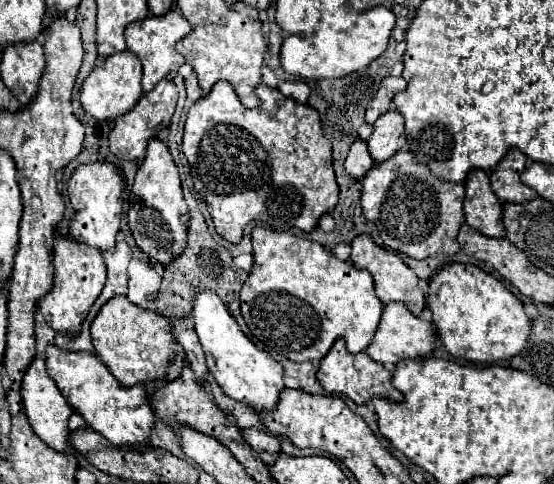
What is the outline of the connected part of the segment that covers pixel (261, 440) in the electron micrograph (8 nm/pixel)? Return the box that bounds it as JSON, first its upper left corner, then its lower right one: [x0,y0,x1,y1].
[243,429,281,465]

